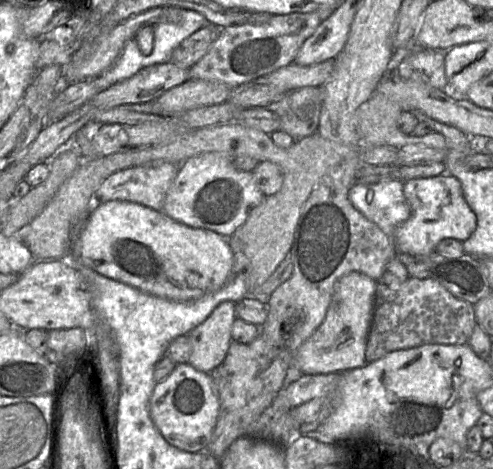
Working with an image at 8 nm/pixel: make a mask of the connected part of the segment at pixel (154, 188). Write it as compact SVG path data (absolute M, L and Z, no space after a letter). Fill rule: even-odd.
M152 161L140 166L120 170L110 175L96 190L96 203L128 201L162 211L166 194L171 187L179 166L168 161Z

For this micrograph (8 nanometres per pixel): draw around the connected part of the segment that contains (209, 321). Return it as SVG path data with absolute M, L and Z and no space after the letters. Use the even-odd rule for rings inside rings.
M225 301L188 334L192 346L188 363L192 367L210 373L224 361L232 342L231 329L236 318L235 303Z

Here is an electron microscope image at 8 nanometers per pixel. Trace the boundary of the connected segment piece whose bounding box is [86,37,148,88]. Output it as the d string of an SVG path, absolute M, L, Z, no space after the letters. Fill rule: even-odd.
M134 37L125 44L119 59L108 71L99 77L86 81L90 81L90 85L98 85L105 88L131 78L146 67L148 67L148 55L141 53Z

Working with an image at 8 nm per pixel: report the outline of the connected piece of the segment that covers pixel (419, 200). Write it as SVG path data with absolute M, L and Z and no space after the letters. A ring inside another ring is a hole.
M449 174L433 178L410 179L403 182L403 193L411 208L410 217L394 231L393 241L397 253L423 256L435 252L436 245L444 239L456 239L461 242L468 239L475 231L477 217L464 198L460 181Z

